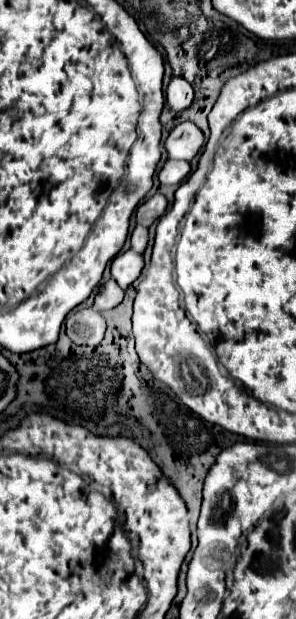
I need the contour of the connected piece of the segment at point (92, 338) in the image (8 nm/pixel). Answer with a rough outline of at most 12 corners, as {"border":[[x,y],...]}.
{"border":[[94,308],[74,310],[66,334],[74,344],[96,346],[106,322]]}

